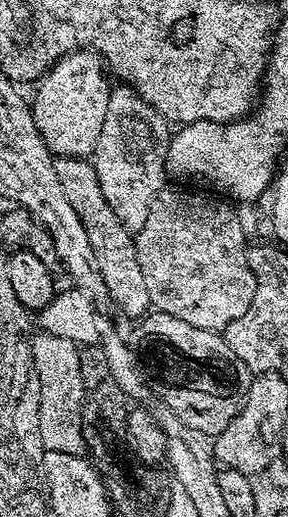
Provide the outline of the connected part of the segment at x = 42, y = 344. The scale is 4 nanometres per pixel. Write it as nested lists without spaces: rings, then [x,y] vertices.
[[[39,334],[39,337],[31,340],[31,354],[35,357],[35,372],[39,375],[41,386],[39,429],[44,449],[61,454],[84,455],[81,434],[83,383],[79,373],[80,349],[71,340]]]

